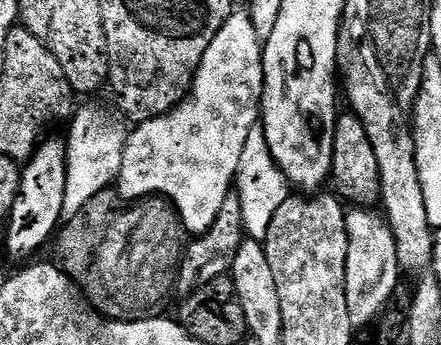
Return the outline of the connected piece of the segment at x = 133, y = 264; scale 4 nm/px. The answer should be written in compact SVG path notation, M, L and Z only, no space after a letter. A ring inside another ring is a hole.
M110 187L91 198L81 213L66 220L56 241L60 268L102 315L110 321L142 321L162 316L161 304L168 299L169 292L174 292L181 271L187 234L176 208L168 200L130 199Z

